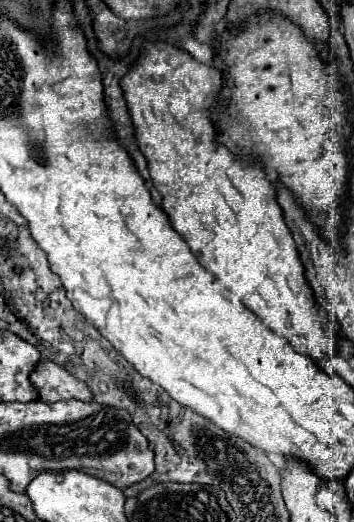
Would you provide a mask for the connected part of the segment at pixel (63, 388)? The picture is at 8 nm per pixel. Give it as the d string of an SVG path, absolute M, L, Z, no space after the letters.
M42 360L30 378L38 388L42 402L58 402L70 398L92 400L94 396L86 382L78 380L68 370L62 370L62 366L52 360Z

